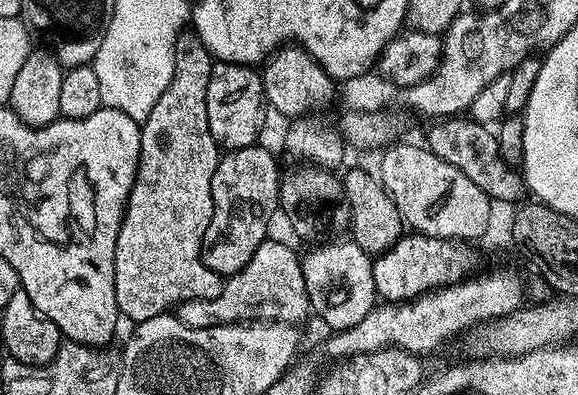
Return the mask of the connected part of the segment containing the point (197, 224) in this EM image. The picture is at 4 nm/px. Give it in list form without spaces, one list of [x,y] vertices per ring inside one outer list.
[[[194,39],[182,41],[175,54],[175,76],[163,92],[158,103],[147,116],[141,128],[141,159],[135,184],[127,198],[123,224],[115,247],[115,293],[119,299],[119,311],[131,322],[148,320],[164,315],[174,304],[186,300],[206,302],[222,297],[224,281],[213,270],[203,265],[201,245],[215,214],[216,193],[211,192],[215,171],[221,162],[221,146],[209,130],[207,117],[207,87],[211,77],[213,57],[206,46]]]

